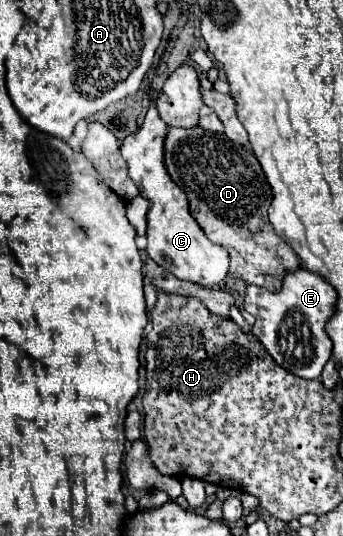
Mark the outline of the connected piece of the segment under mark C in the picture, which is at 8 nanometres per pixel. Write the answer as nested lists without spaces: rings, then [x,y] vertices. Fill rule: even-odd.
[[[151,105],[148,114],[144,118],[144,124],[140,130],[132,136],[128,136],[120,150],[128,164],[130,178],[138,186],[140,196],[144,196],[152,206],[148,210],[148,256],[174,274],[178,280],[196,282],[206,288],[214,288],[228,276],[228,254],[222,246],[210,242],[202,228],[196,224],[196,220],[190,214],[186,194],[172,182],[172,178],[166,172],[164,166],[164,138],[166,138],[168,126],[158,118],[156,106]]]

